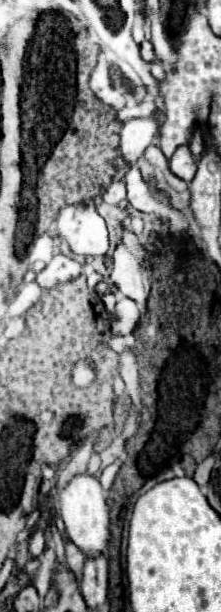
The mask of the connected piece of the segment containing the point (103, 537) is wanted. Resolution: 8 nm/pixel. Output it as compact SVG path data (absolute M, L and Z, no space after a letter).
M79 475L67 483L65 489L57 493L59 509L63 511L63 523L69 539L81 549L81 553L89 559L105 555L109 545L109 505L107 491L101 489L99 481L89 475Z

